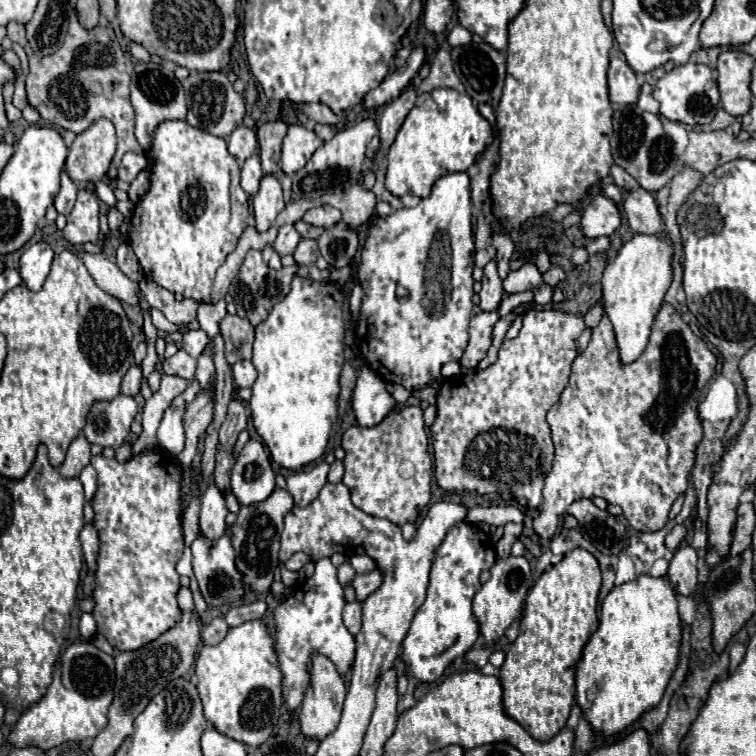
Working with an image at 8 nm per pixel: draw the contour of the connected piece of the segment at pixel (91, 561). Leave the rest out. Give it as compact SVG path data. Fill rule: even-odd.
M86 525L80 533L80 541L82 541L82 551L84 551L84 559L88 565L88 571L96 571L96 555L98 555L98 533L92 525Z

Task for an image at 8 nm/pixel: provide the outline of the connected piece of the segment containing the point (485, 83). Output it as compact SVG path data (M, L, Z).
M478 41L452 47L452 61L470 99L496 107L502 97L506 77L504 55L492 45Z

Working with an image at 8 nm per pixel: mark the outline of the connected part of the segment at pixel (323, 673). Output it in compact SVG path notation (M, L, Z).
M314 653L310 657L310 665L308 665L308 671L310 671L310 687L306 689L304 693L304 699L302 699L302 707L300 707L300 713L298 713L298 719L300 719L300 727L302 727L302 733L310 739L324 739L328 733L332 733L340 721L340 715L342 715L342 705L344 705L344 697L346 697L346 687L344 687L344 681L342 677L338 675L334 663L324 657L324 655L318 655Z

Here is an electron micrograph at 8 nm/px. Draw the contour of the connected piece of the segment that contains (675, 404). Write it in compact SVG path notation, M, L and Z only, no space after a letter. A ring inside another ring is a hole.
M664 303L662 309L658 311L658 315L654 319L654 325L652 325L652 333L650 333L648 345L646 345L644 353L632 365L624 365L620 361L620 353L616 349L616 335L612 333L612 323L604 315L602 321L600 321L600 325L592 333L592 341L588 343L588 347L584 351L580 351L580 355L574 359L572 373L570 373L570 383L562 391L560 401L548 411L548 425L552 429L552 443L554 443L554 461L552 461L552 469L544 477L544 489L542 489L544 501L542 501L542 511L540 513L542 515L556 517L556 521L558 521L558 517L562 517L566 513L566 509L568 509L570 503L574 503L578 499L602 497L608 503L620 505L622 511L624 511L624 517L628 519L628 523L636 531L660 531L666 525L666 521L668 521L668 513L670 513L672 503L688 487L688 477L690 477L692 465L696 463L694 461L696 459L696 445L702 441L702 435L704 435L702 433L702 425L700 425L700 419L698 419L698 413L696 413L696 405L698 405L698 397L700 397L704 385L712 379L714 371L716 371L716 355L708 349L708 345L700 337L696 337L692 333L690 325L682 321L680 313L670 303Z

